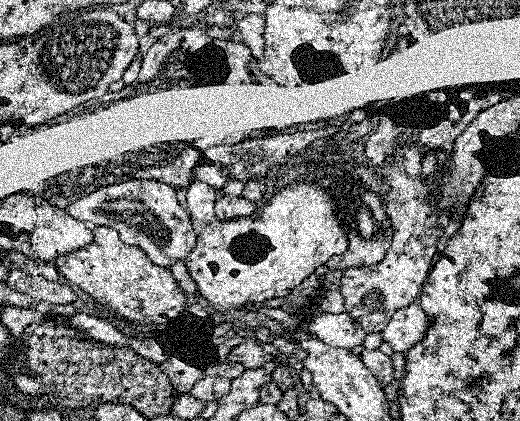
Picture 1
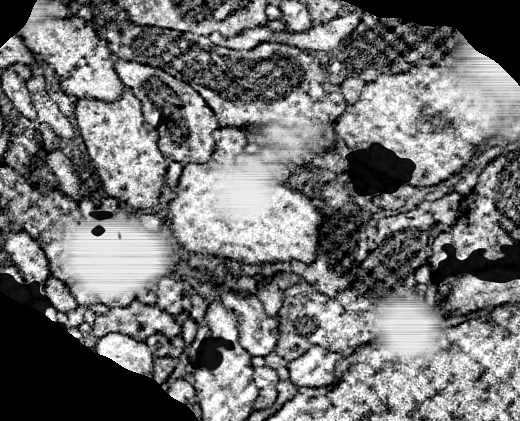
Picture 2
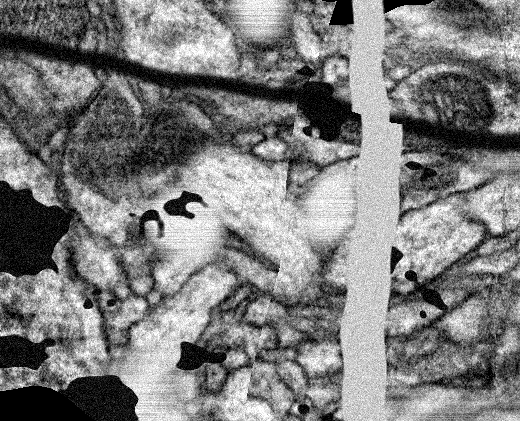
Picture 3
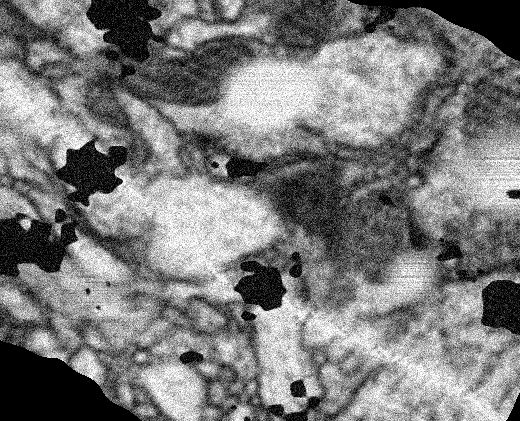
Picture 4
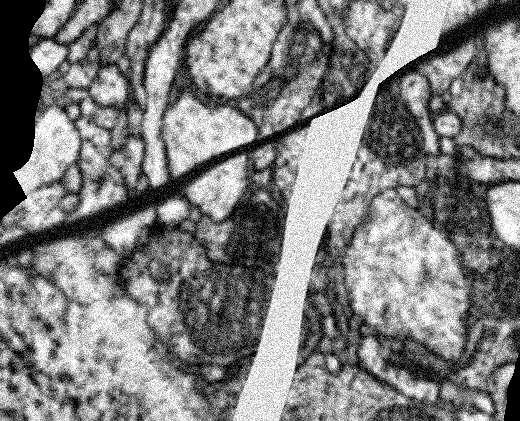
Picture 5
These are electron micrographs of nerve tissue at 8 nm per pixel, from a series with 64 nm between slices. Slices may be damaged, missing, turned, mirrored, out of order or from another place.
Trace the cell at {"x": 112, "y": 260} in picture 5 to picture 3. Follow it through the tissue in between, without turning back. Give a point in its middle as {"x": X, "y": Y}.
{"x": 141, "y": 285}

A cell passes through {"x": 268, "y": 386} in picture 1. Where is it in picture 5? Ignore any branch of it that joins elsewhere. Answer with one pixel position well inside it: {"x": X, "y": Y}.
{"x": 72, "y": 181}

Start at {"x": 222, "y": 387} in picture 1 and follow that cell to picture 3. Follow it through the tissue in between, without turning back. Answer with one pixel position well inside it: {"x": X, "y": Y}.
{"x": 290, "y": 374}

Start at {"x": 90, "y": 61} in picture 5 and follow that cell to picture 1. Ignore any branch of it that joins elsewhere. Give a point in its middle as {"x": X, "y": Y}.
{"x": 186, "y": 407}

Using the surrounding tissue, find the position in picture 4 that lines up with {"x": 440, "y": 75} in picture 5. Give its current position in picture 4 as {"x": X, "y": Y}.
{"x": 181, "y": 0}

